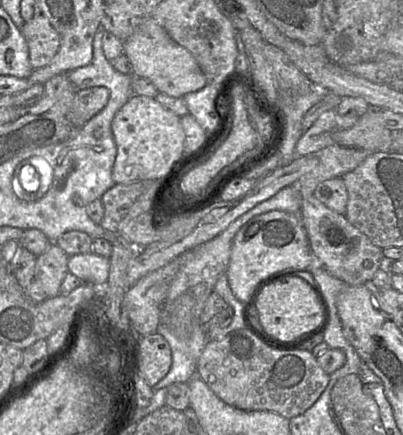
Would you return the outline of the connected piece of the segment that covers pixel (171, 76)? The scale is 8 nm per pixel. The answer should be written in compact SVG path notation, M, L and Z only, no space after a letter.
M148 17L123 41L123 54L131 64L134 77L150 80L159 93L183 98L207 85L207 80L192 54L171 39L157 21Z

